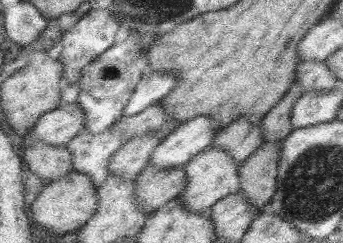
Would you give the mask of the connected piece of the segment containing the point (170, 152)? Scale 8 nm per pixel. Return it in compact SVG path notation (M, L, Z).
M206 115L178 124L152 149L148 166L158 170L183 166L191 157L208 148L216 132L212 118Z

